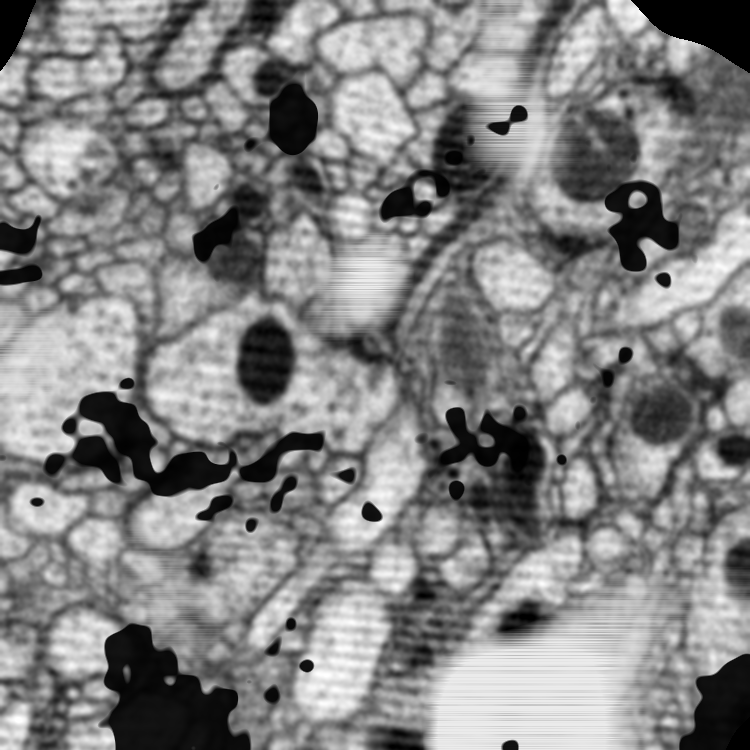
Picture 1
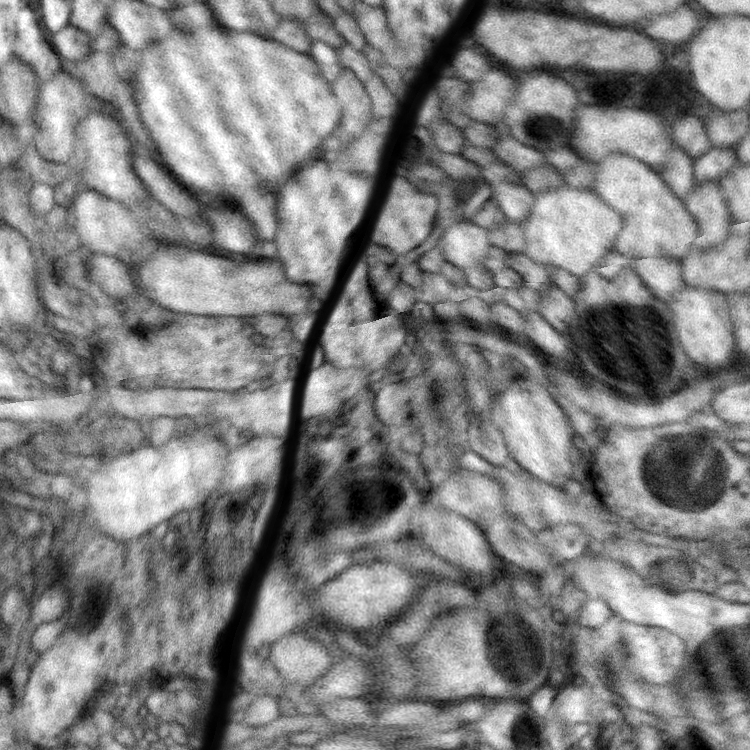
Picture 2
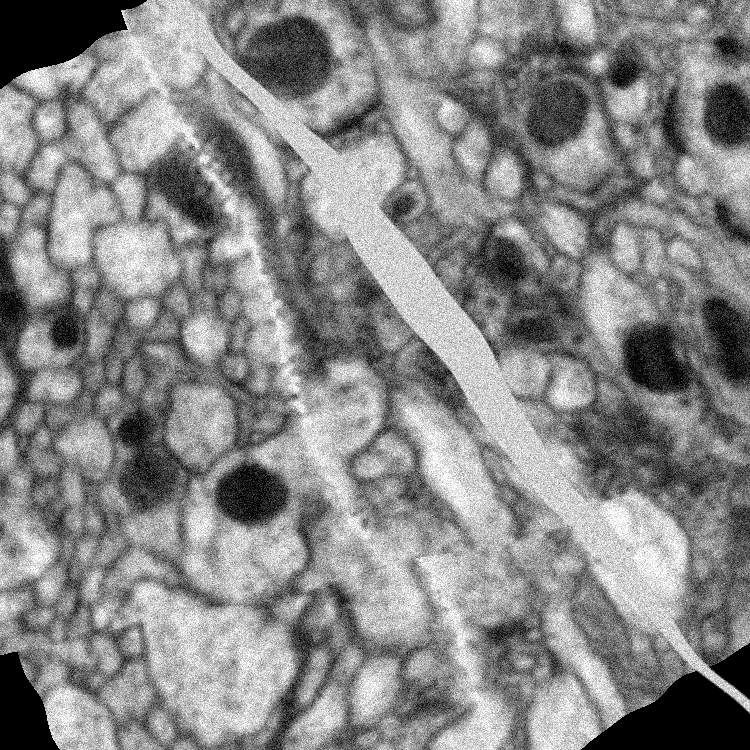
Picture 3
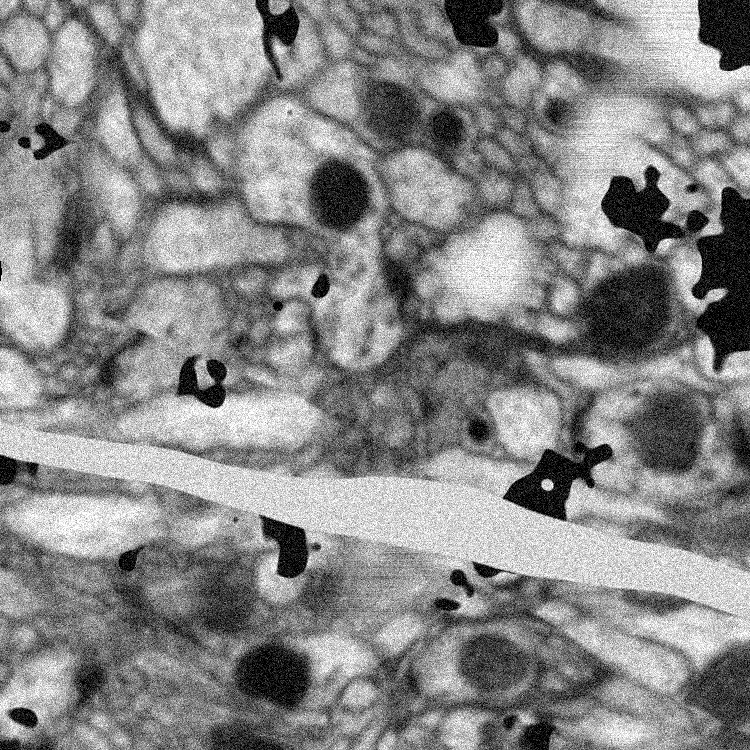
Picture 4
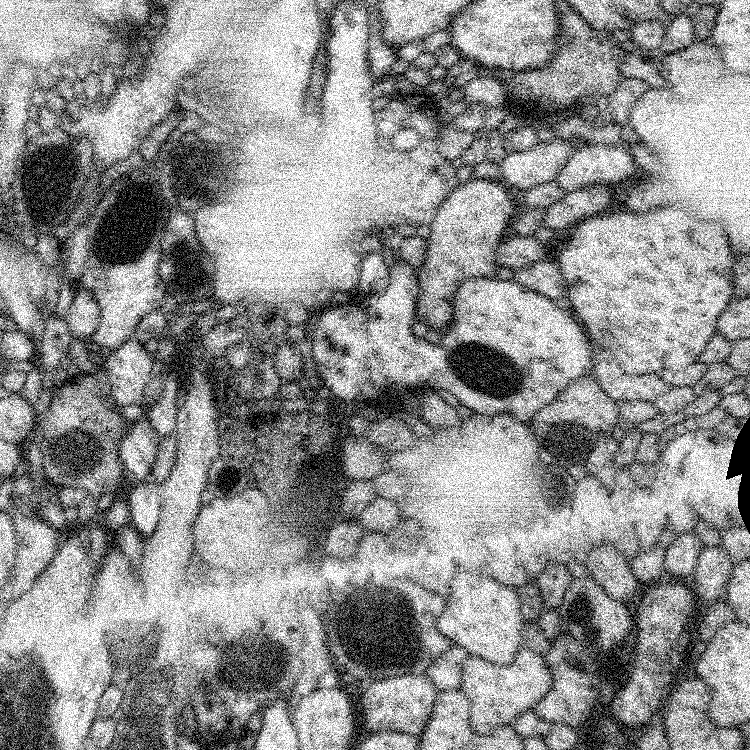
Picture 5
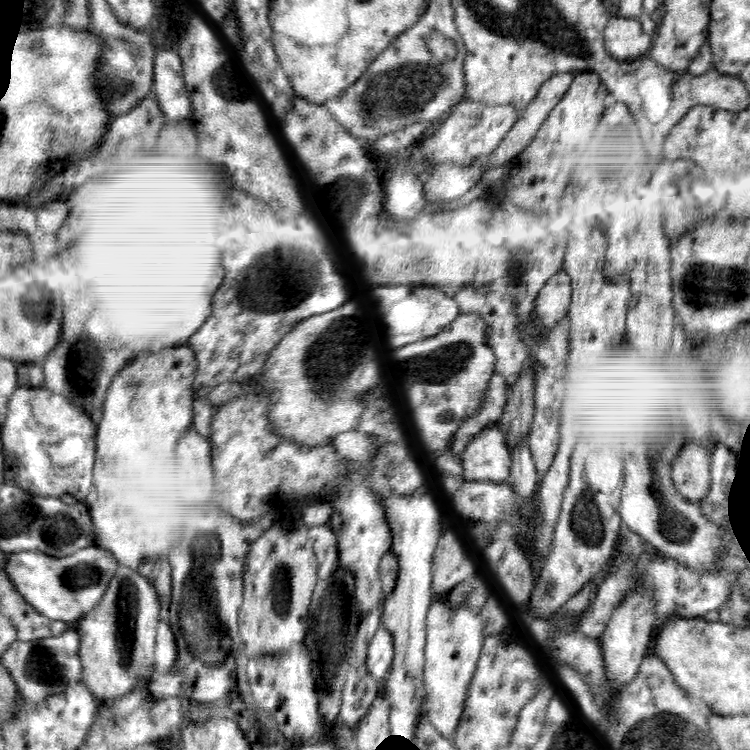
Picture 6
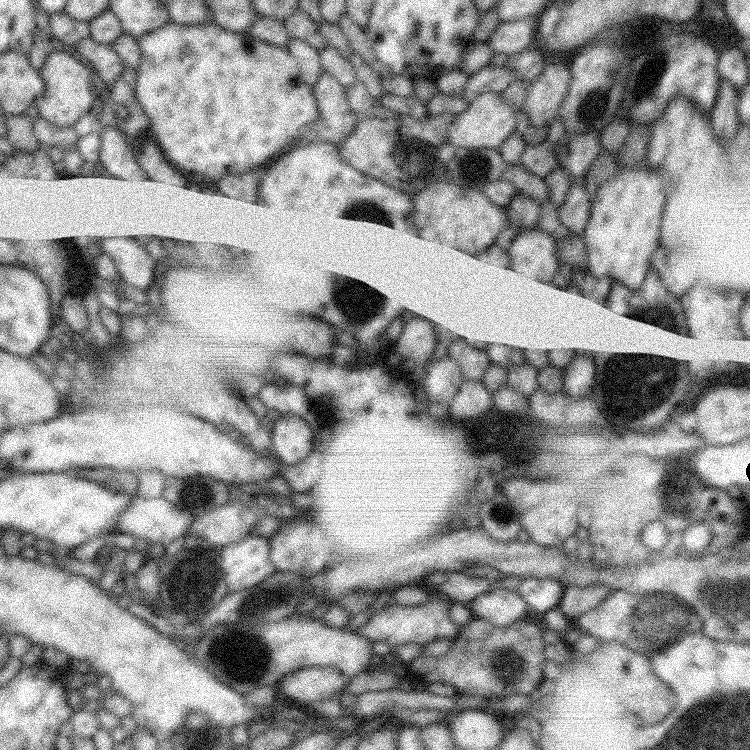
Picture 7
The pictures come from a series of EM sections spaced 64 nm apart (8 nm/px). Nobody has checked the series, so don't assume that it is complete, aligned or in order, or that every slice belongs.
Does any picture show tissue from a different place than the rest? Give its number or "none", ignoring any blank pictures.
6

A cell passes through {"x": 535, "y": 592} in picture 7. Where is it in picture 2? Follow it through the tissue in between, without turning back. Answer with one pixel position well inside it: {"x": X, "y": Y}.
{"x": 563, "y": 543}

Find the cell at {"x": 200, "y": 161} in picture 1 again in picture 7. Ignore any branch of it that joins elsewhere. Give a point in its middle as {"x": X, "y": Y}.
{"x": 487, "y": 123}

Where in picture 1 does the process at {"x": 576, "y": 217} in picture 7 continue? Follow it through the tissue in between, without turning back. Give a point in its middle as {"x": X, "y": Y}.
{"x": 328, "y": 144}

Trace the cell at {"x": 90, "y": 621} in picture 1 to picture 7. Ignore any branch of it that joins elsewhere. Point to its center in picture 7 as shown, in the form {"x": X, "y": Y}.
{"x": 8, "y": 304}

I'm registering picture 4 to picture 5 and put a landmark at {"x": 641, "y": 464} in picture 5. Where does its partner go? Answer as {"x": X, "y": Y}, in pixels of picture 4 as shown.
{"x": 401, "y": 31}

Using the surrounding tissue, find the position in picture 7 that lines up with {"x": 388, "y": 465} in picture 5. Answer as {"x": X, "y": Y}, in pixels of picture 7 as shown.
{"x": 470, "y": 378}

